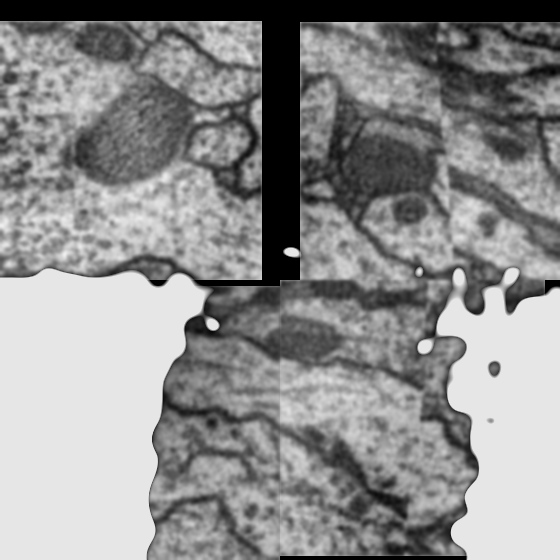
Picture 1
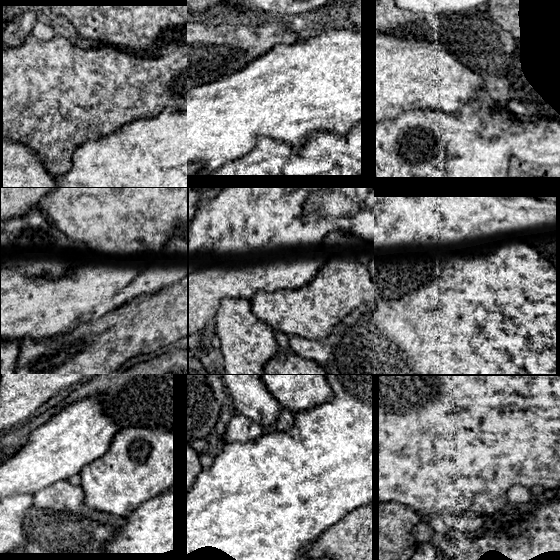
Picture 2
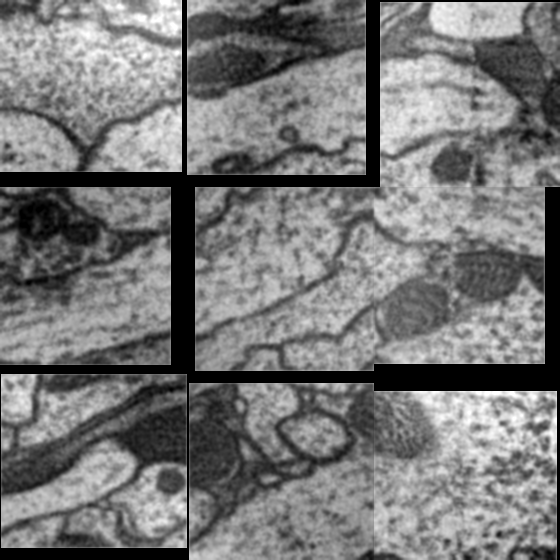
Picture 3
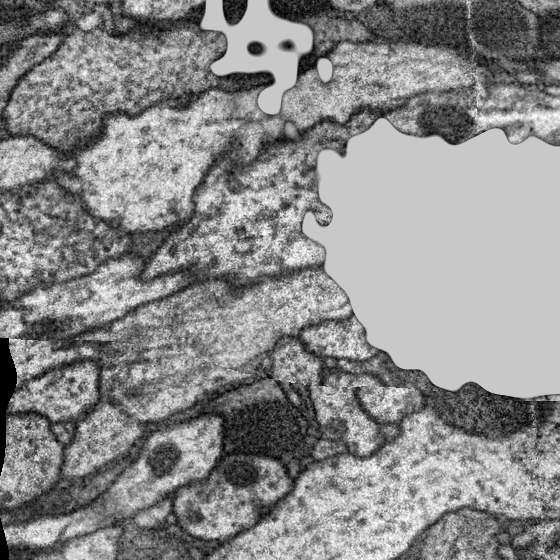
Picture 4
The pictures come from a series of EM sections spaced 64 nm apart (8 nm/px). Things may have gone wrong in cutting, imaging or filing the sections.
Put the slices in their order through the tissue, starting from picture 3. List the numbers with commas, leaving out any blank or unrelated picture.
3, 2, 1, 4

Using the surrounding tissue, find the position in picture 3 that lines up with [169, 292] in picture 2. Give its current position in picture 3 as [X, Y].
[200, 338]

